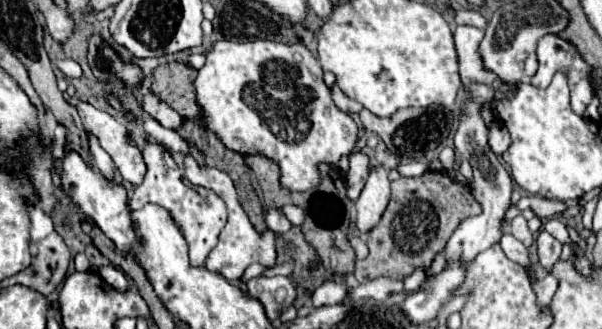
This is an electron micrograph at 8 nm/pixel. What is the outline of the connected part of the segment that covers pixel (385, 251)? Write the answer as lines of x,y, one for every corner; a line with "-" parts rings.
427,171
425,175
413,179
413,177
401,177
399,181
391,183
391,201
381,217
381,221
377,223
375,229
369,231
369,255
363,261
357,261
355,265
355,279
359,283
377,279
381,275
387,275
391,279
405,279
407,275
411,275
417,267
429,269
431,261
435,259
437,253
443,251
447,239
451,237
451,233
457,229
457,225
473,215
479,215
481,207
475,201
475,197
471,195
469,187
457,185
453,183
445,171

